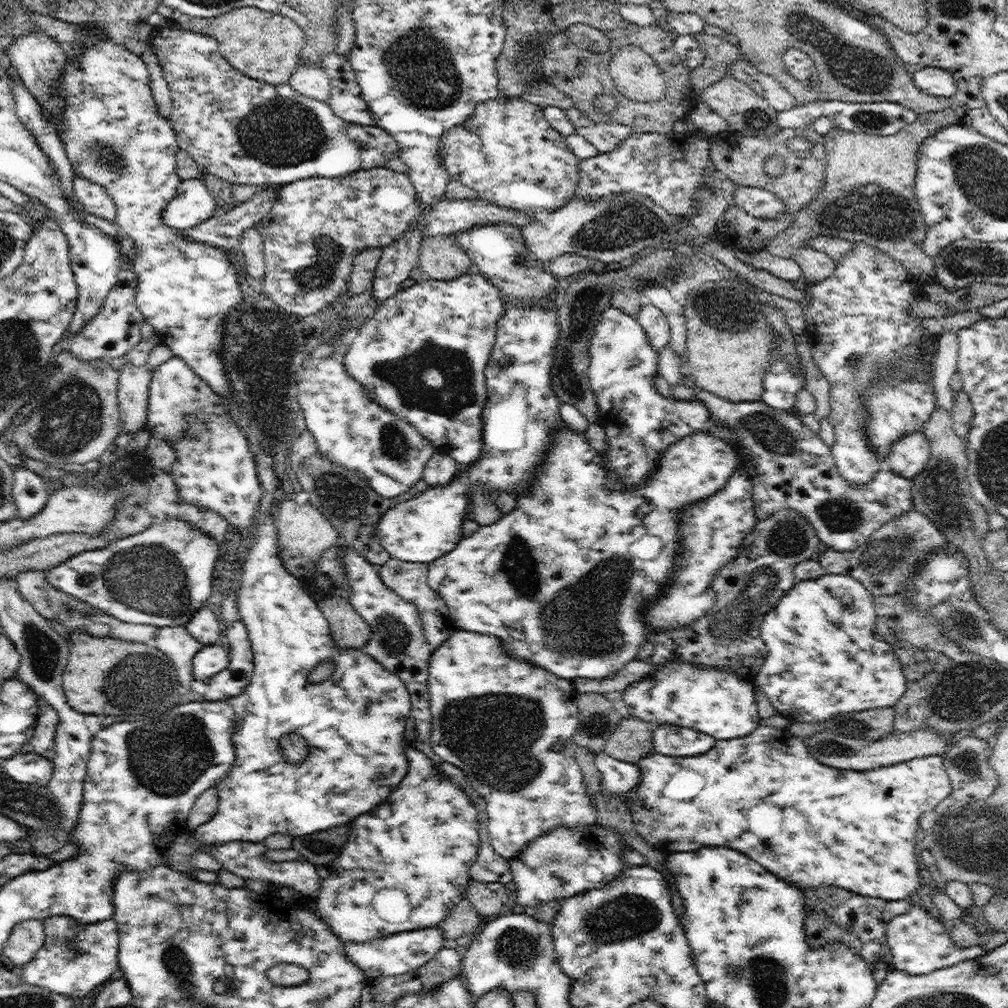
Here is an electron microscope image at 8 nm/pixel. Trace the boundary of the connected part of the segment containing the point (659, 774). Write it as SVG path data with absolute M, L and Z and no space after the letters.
M760 725L752 734L740 738L717 740L706 754L697 757L673 757L652 752L639 759L638 770L642 774L640 783L628 793L627 808L630 809L634 832L640 834L648 844L663 852L666 856L677 852L696 851L703 846L726 846L737 850L759 862L777 878L795 887L840 887L862 896L882 897L884 900L900 901L917 894L920 887L919 863L915 861L914 848L917 846L919 821L923 814L934 811L946 797L951 795L951 781L943 764L942 756L921 756L908 762L894 763L882 769L848 771L826 766L813 757L807 749L803 737L797 737L786 729Z

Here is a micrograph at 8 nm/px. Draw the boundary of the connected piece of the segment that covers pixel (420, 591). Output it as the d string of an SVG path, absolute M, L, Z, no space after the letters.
M390 558L383 566L377 566L376 569L382 582L399 594L402 598L413 602L423 620L424 636L431 646L432 651L435 651L443 642L449 639L449 636L457 631L459 627L454 626L452 617L449 613L446 601L427 583L428 563L405 562Z

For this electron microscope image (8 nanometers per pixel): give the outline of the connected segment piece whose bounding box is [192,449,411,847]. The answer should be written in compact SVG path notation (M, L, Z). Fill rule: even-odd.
M259 450L255 456L257 460L257 475L261 485L263 486L263 497L256 519L259 521L257 535L251 542L251 549L246 555L243 563L243 570L240 576L241 584L239 585L239 595L237 607L242 617L242 622L246 625L248 638L251 642L253 650L253 665L254 672L252 673L250 682L242 694L229 698L228 704L233 708L236 726L232 733L232 742L235 746L235 761L232 766L231 773L226 776L215 788L218 794L218 809L211 819L198 828L192 830L194 838L202 845L222 845L226 842L263 842L272 834L284 834L296 838L298 836L313 834L319 831L324 831L333 827L349 824L352 818L356 818L358 814L370 812L372 808L376 808L380 802L384 802L386 798L392 795L392 790L398 787L398 783L404 779L408 772L408 757L406 754L407 742L405 739L406 717L411 711L410 693L406 685L400 680L400 677L386 670L382 664L374 660L369 654L366 654L364 649L360 648L338 648L333 641L331 632L329 631L329 622L324 616L324 613L318 608L317 601L308 595L307 586L304 581L296 578L293 574L286 572L282 559L279 557L279 544L277 543L277 526L275 523L276 505L274 504L274 494L279 489L278 472L273 467L273 456L268 451ZM322 661L331 661L335 664L334 672L324 682L310 682L309 674L314 670L317 664ZM297 732L308 743L312 749L306 760L301 763L291 763L287 761L281 753L280 741L285 734Z

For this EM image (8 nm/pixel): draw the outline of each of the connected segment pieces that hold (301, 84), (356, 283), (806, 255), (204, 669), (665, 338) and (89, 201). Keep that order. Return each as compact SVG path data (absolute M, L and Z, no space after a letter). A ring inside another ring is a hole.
M300 60L289 80L290 87L300 94L329 102L330 79L320 63L311 64L311 62Z
M374 247L363 250L354 257L347 295L362 294L372 289L381 254L382 249Z
M810 245L796 249L792 258L800 265L808 284L826 280L837 268L836 261Z
M220 642L203 645L193 658L193 678L208 681L229 663L229 651Z
M652 304L641 306L635 320L642 326L642 330L646 332L650 346L654 348L654 351L660 352L662 348L666 348L670 342L671 330L669 329L669 322L660 308Z
M75 172L73 185L78 202L81 202L89 213L109 221L116 220L116 205L101 184L90 182Z

